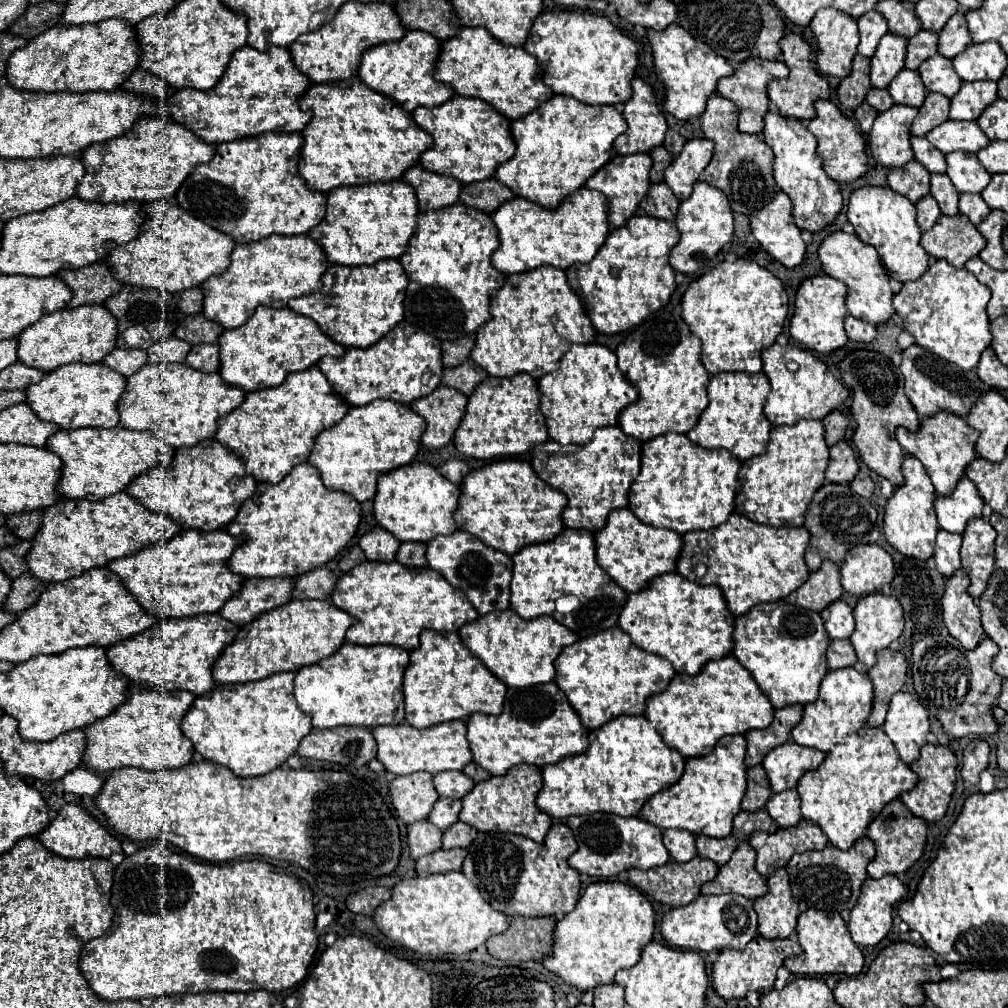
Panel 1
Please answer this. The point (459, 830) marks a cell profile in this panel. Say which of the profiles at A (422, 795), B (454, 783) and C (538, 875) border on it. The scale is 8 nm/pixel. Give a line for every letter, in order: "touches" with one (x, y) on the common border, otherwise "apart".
A: apart
B: apart
C: touches (472, 840)

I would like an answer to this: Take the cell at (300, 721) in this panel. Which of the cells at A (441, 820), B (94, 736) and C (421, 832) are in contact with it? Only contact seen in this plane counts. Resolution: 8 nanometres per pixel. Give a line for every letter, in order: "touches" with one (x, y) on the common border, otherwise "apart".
A: apart
B: touches (182, 730)
C: apart

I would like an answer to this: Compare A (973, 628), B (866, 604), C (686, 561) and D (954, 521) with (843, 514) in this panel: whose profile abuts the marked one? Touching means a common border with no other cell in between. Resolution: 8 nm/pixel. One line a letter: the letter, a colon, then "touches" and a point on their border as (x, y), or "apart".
A: apart
B: apart
C: touches (806, 548)
D: apart

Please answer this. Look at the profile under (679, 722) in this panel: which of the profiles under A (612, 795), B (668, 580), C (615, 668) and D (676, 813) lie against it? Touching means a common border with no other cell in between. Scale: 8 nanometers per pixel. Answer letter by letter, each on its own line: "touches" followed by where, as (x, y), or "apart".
A: touches (661, 737)
B: touches (703, 665)
C: touches (656, 693)
D: touches (714, 746)

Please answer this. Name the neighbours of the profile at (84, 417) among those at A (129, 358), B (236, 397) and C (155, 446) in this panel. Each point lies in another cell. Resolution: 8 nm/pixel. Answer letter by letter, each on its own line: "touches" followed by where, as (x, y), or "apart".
A: touches (113, 369)
B: touches (118, 400)
C: touches (88, 426)

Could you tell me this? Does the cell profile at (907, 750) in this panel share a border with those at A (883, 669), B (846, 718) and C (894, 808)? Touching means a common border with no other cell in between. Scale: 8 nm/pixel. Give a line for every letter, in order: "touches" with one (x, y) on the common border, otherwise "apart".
A: touches (888, 705)
B: apart
C: apart

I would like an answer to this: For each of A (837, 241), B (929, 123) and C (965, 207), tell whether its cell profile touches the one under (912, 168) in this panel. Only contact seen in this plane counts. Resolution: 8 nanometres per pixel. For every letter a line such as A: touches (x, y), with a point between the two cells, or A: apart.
A: apart
B: apart
C: apart

